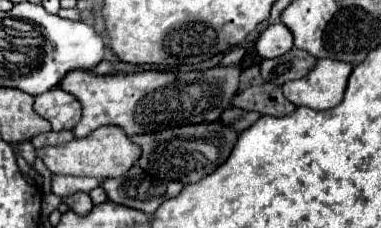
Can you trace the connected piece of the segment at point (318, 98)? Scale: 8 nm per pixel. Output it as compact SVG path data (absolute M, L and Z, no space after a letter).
M318 60L312 72L282 86L284 96L296 106L328 110L342 102L352 64L338 60Z

